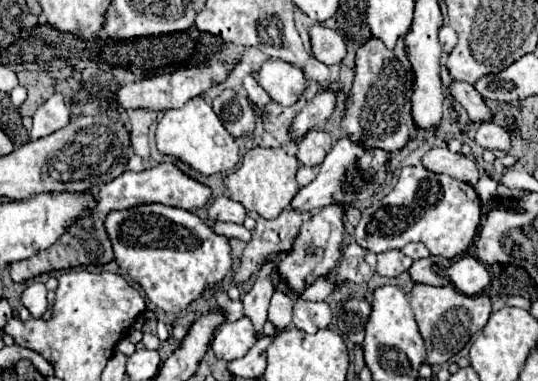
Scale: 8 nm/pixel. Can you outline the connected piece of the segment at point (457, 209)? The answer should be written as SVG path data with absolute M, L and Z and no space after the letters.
M422 165L404 167L396 187L376 205L362 211L354 237L360 247L374 253L402 249L410 241L424 243L432 255L452 259L464 253L480 225L480 197L468 183L444 173L432 173Z

